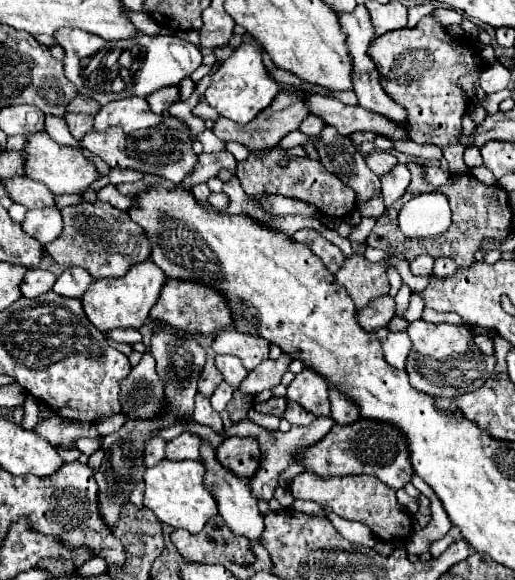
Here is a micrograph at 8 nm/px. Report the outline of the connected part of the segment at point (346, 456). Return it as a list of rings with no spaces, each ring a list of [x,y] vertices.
[[[358,419],[352,425],[334,425],[332,431],[298,463],[306,465],[308,471],[314,471],[316,475],[330,477],[330,475],[374,475],[382,483],[386,483],[392,489],[402,489],[406,481],[410,481],[412,467],[406,459],[406,443],[402,443],[402,435],[394,431],[394,427],[382,427],[382,423],[366,423],[366,419]]]

